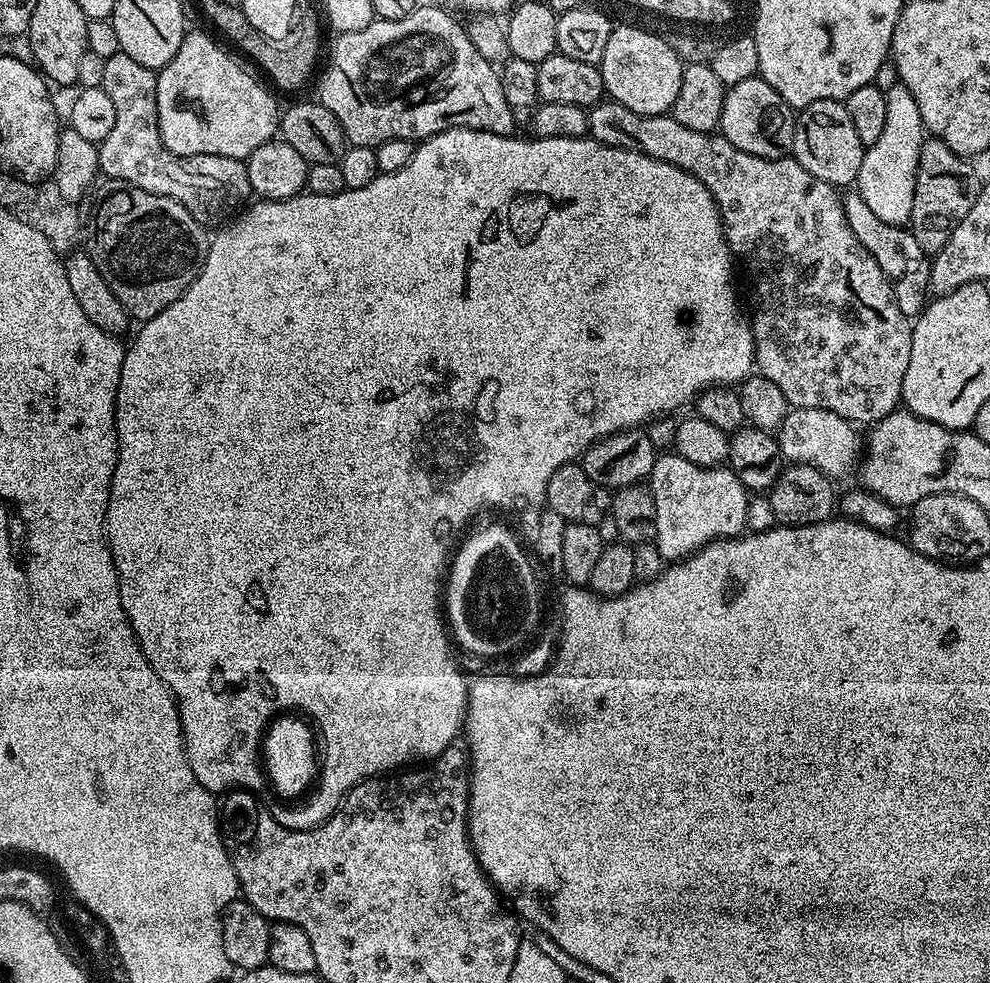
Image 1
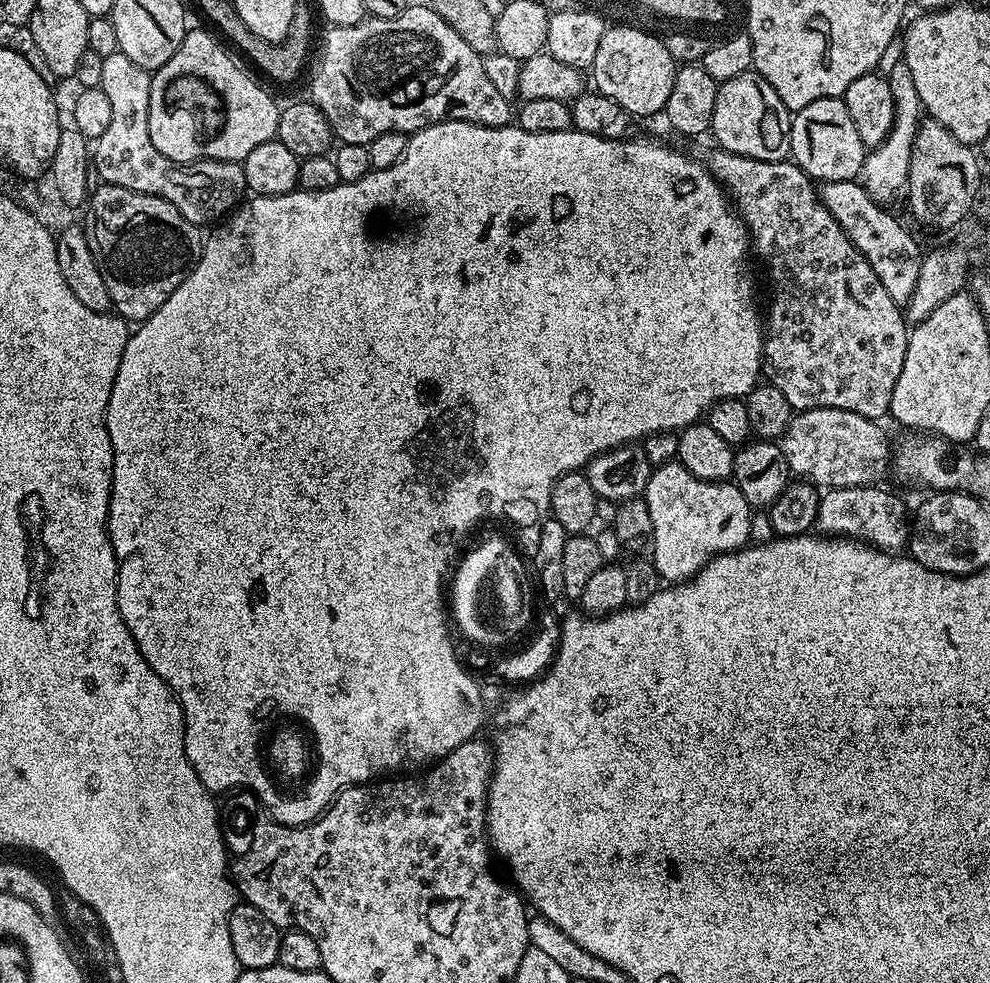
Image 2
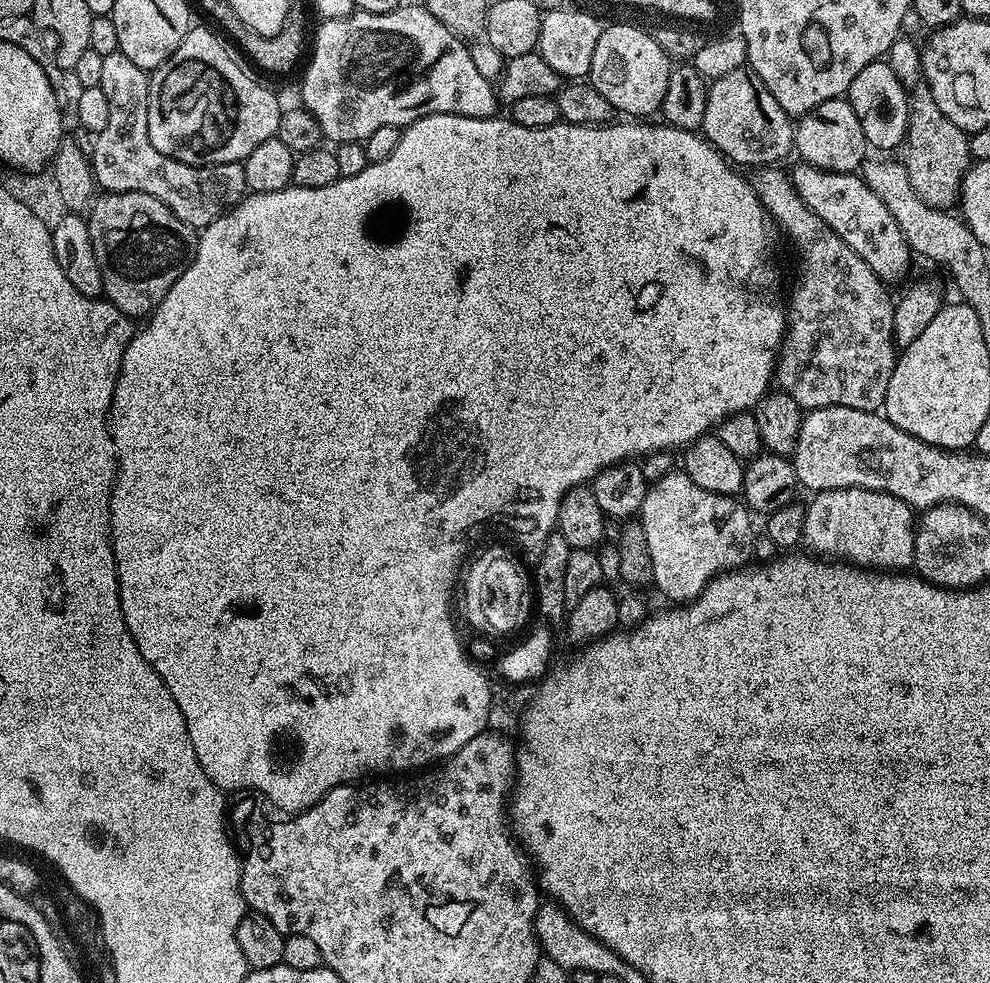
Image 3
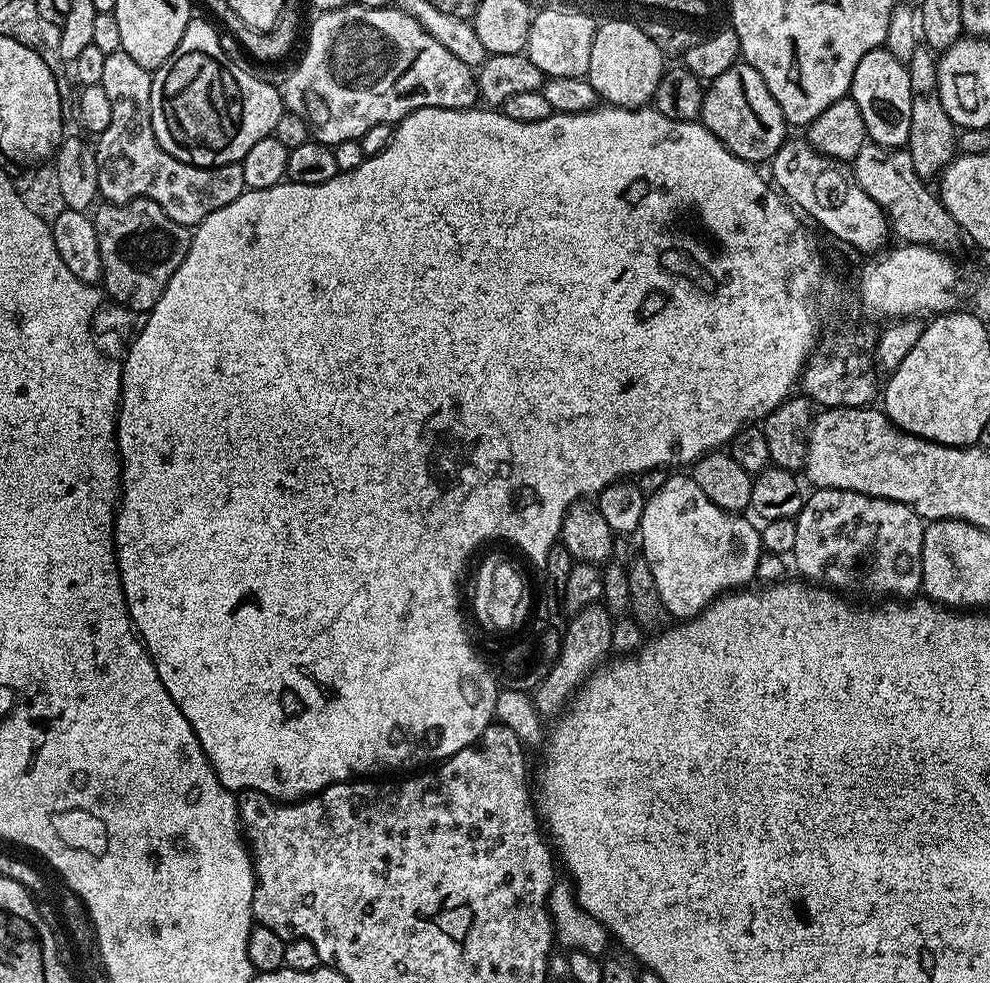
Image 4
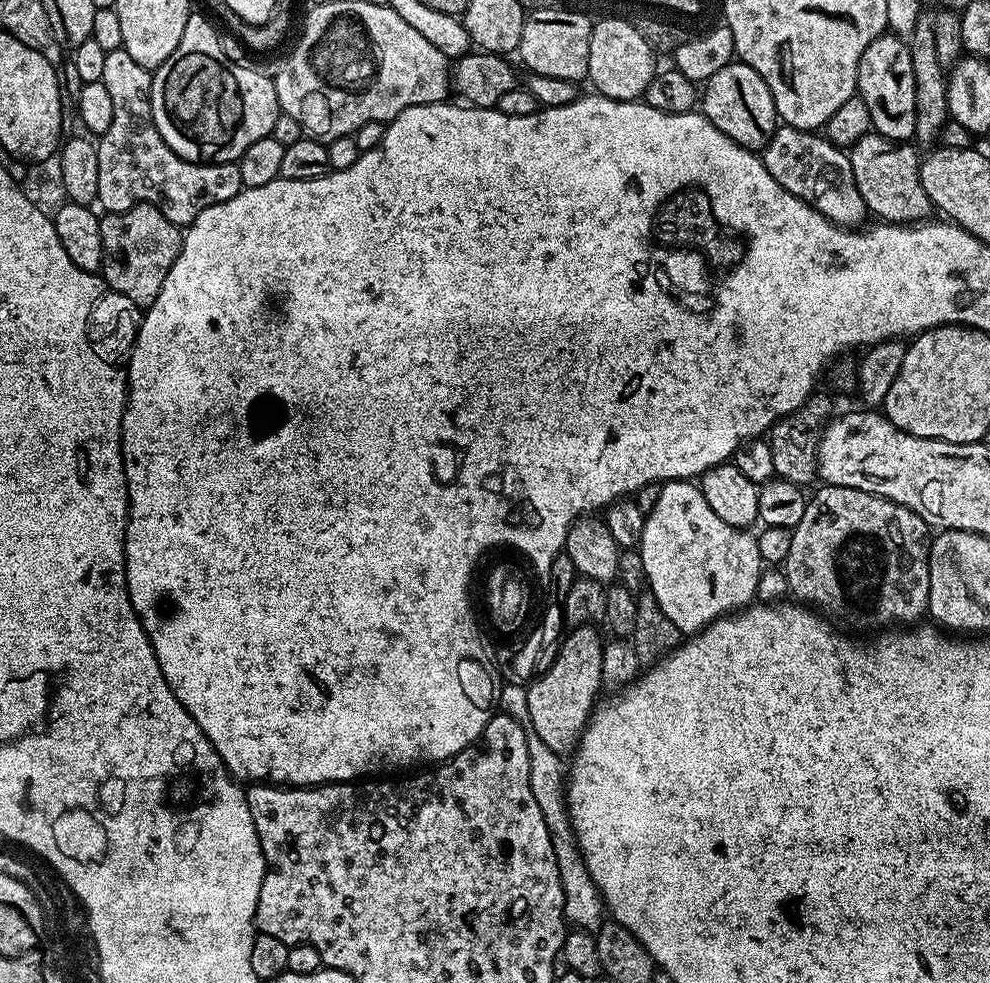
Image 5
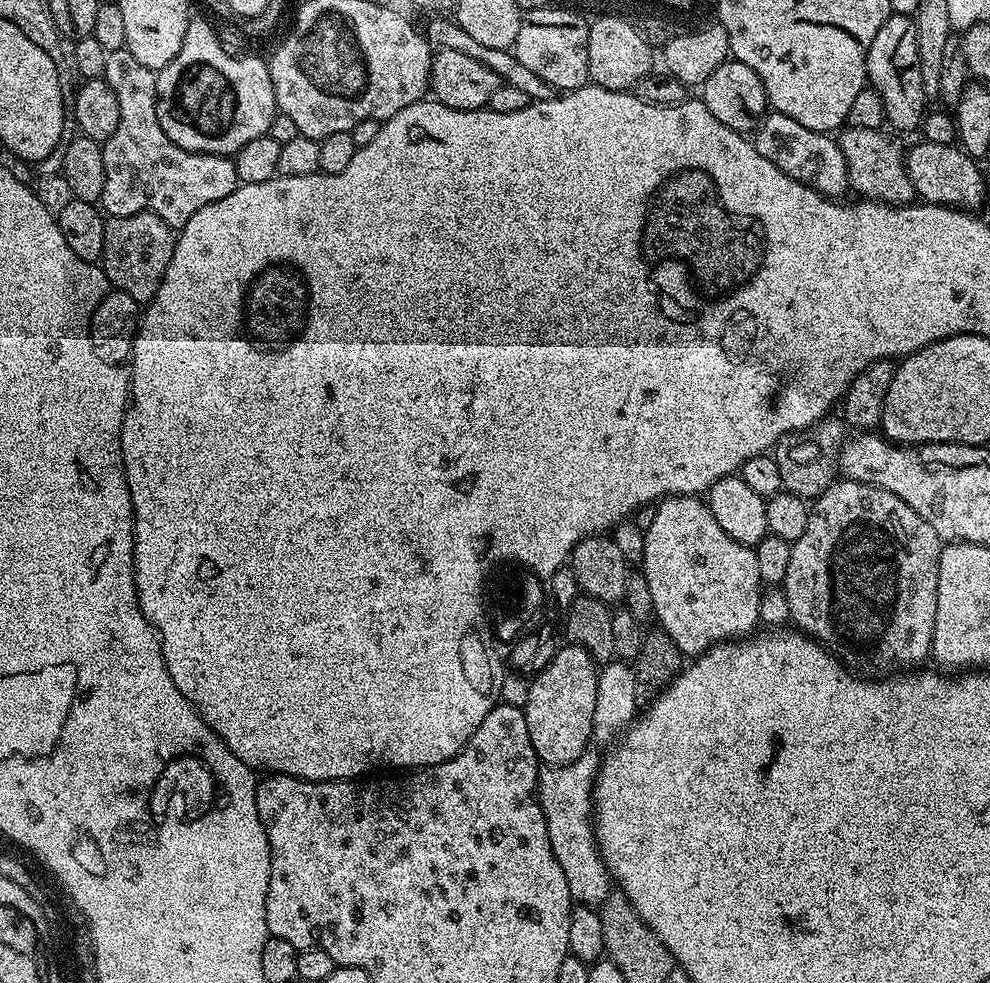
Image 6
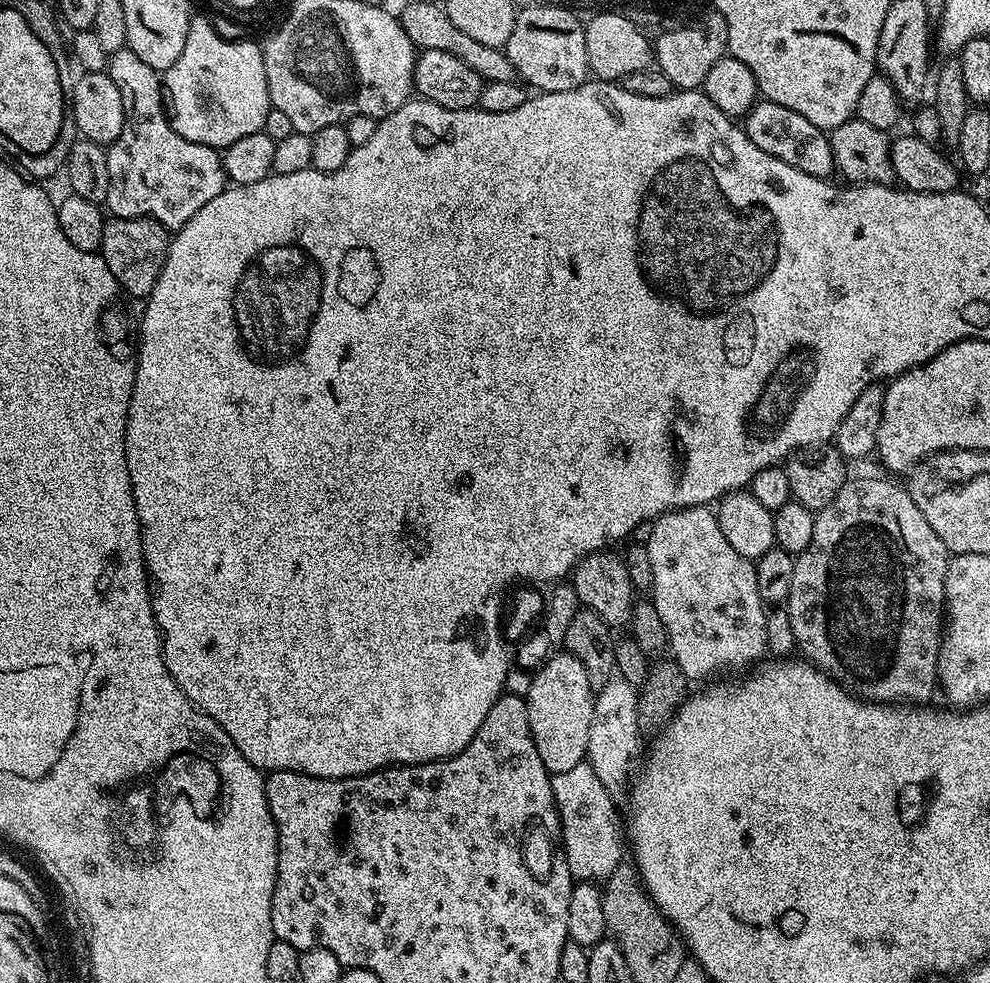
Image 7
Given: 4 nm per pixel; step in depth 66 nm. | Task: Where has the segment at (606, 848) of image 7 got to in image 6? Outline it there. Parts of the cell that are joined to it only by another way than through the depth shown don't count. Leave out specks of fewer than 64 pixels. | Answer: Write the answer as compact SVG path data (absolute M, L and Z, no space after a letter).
M589 750L580 755L579 760L569 764L545 764L536 773L536 797L540 799L542 814L546 818L546 830L550 834L550 846L554 850L554 858L558 858L558 866L562 866L562 874L566 874L566 886L570 886L570 894L577 905L599 906L610 891L610 877L604 860L600 857L600 847L596 844L594 827L594 801L592 789L596 787L596 774L601 757Z

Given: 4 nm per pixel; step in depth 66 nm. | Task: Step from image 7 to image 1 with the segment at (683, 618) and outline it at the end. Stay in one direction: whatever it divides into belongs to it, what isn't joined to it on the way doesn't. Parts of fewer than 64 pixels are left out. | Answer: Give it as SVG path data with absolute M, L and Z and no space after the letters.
M660 454L652 467L650 487L656 511L654 543L665 562L679 562L707 544L739 537L745 531L750 493L731 467L703 468L675 454Z

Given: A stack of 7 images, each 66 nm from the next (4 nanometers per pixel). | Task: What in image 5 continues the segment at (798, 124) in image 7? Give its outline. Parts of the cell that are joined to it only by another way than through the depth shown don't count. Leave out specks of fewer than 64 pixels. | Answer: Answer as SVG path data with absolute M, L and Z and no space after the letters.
M787 126L777 127L772 140L762 149L762 159L766 170L774 174L774 182L778 182L778 186L790 194L802 197L830 223L852 230L863 225L864 219L869 219L866 202L862 202L862 194L858 194L858 186L852 180L848 152L829 142L827 135Z

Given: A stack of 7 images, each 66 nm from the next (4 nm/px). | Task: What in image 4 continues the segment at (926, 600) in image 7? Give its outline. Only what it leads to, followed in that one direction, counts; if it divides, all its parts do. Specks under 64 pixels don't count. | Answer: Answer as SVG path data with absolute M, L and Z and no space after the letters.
M818 488L815 489L805 499L802 510L794 517L796 522L796 536L794 550L790 554L790 560L796 563L796 568L801 577L810 577L811 583L825 588L831 588L840 594L852 594L857 592L860 596L880 596L876 598L912 598L921 591L922 582L922 538L924 537L925 521L921 520L913 508L906 506L902 502L894 502L886 498L878 498L870 494L862 494L854 490L838 490L837 488Z

